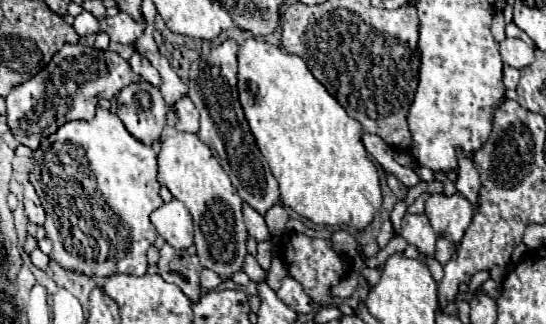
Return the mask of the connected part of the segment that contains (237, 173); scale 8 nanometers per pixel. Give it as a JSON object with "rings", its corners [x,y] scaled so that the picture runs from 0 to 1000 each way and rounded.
{"rings":[[[412,120],[405,139],[383,151],[379,164],[368,164],[346,213],[346,293],[368,349],[368,392],[361,410],[364,429],[397,478],[408,528],[427,552],[427,577],[434,583],[441,614],[482,664],[504,627],[511,627],[511,571],[467,448],[467,423],[438,318],[434,151],[438,139],[427,120]]]}

